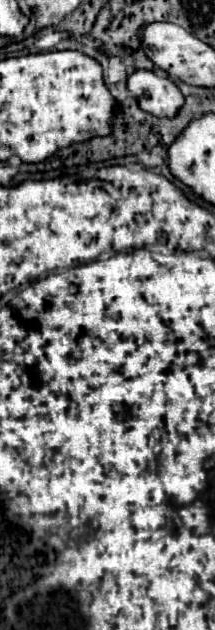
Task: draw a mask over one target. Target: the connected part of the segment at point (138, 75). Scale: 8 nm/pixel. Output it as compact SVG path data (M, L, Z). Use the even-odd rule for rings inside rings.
M135 70L127 76L127 88L137 98L139 108L153 116L175 116L183 104L183 94L169 80L151 70Z

